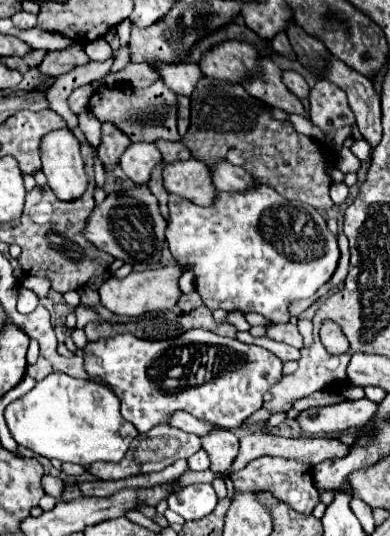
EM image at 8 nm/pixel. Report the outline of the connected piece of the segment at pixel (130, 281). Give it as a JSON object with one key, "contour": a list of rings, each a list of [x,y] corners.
{"contour":[[[168,265],[162,269],[146,269],[146,271],[132,271],[130,275],[118,279],[118,277],[108,277],[100,287],[100,301],[102,305],[116,313],[116,315],[126,315],[126,317],[138,317],[148,311],[167,311],[178,303],[178,297],[182,295],[178,287],[180,279],[180,267],[178,265]]]}

